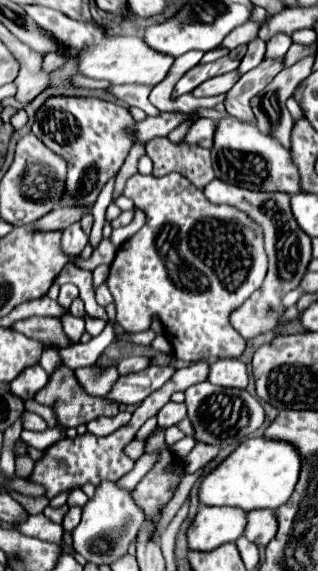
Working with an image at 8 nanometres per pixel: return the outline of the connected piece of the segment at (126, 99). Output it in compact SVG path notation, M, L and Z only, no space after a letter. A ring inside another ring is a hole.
M122 84L122 86L108 88L108 92L118 100L122 100L126 106L140 106L148 116L156 116L160 114L160 110L150 104L148 100L150 90L152 86L136 86L136 84Z

